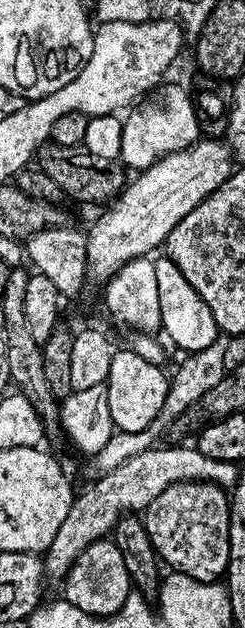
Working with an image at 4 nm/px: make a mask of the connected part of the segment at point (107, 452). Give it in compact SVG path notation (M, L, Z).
M220 335L213 341L212 345L205 349L188 354L182 361L179 370L170 378L165 400L162 401L161 409L157 416L145 429L135 431L114 432L109 441L105 443L104 448L99 450L96 455L88 458L83 469L86 480L93 481L101 476L108 475L117 469L117 466L123 465L131 457L147 451L153 447L158 439L193 403L198 404L209 389L219 384L226 375L226 369L223 365L223 354L227 348L228 338Z

